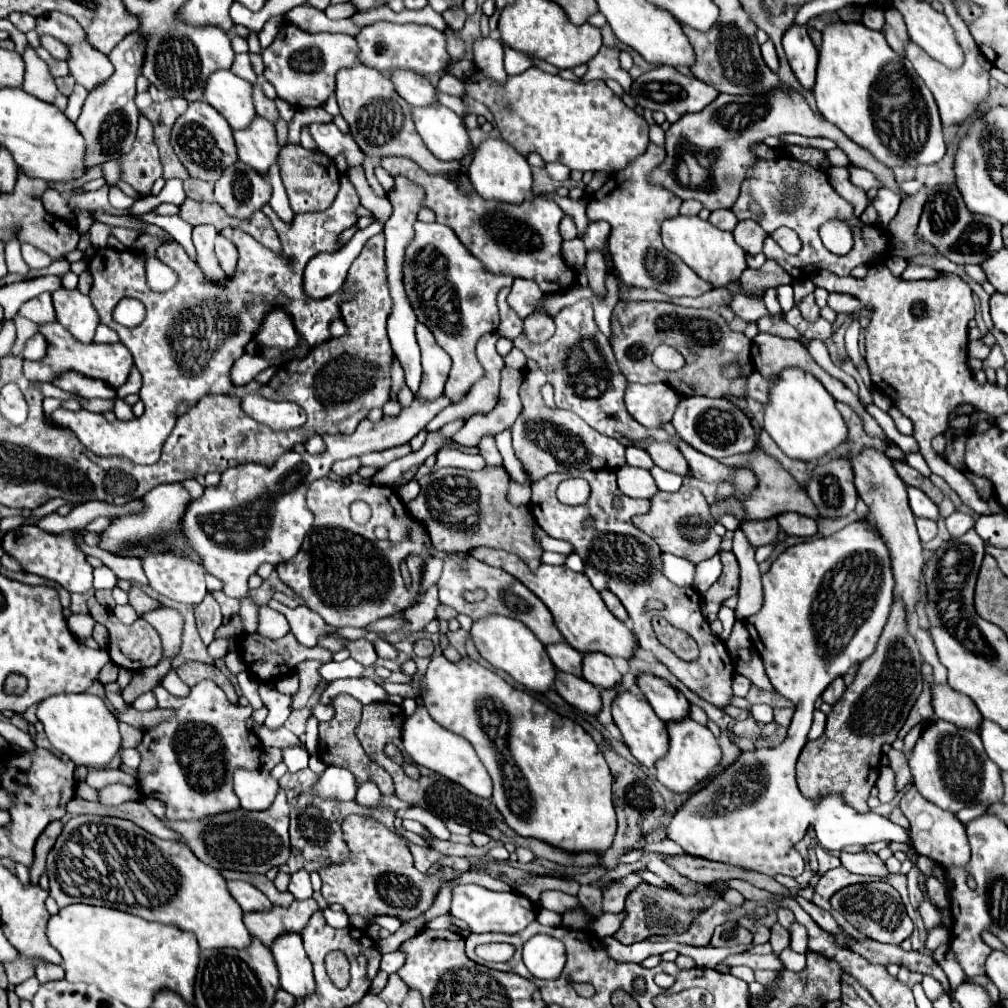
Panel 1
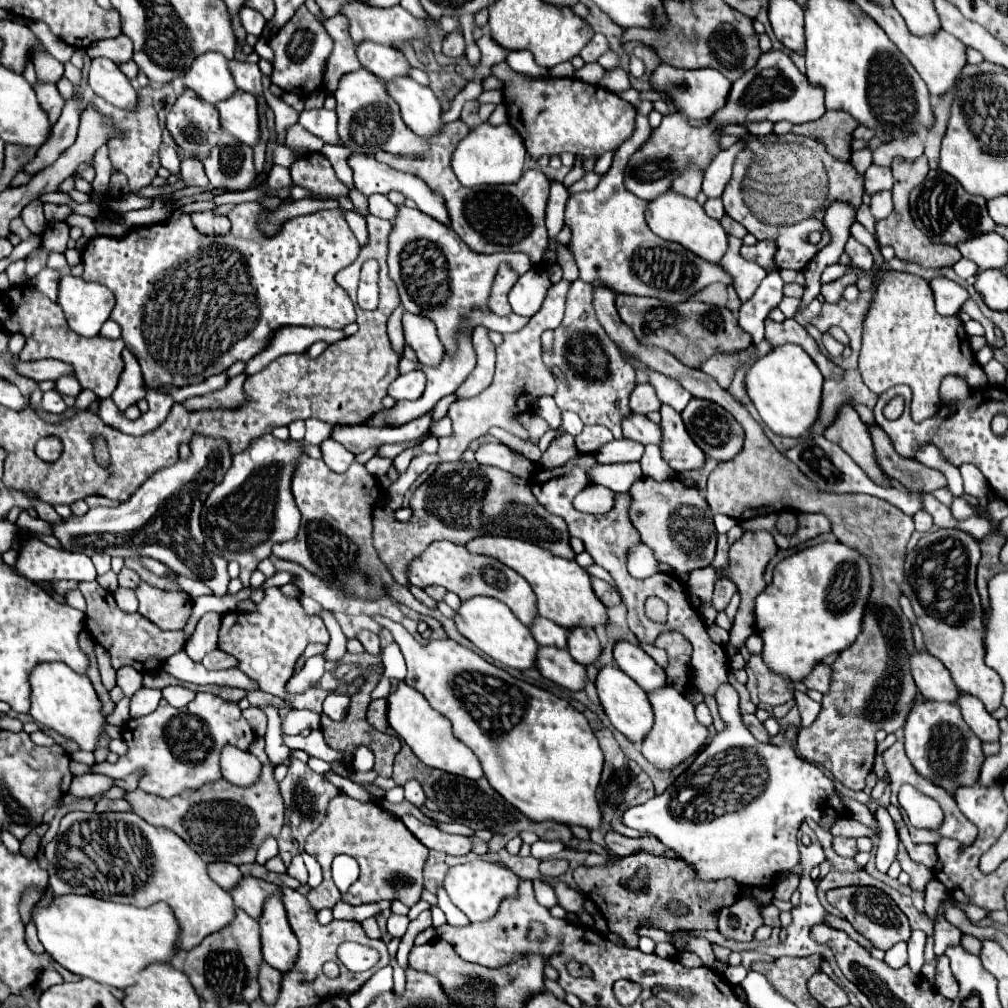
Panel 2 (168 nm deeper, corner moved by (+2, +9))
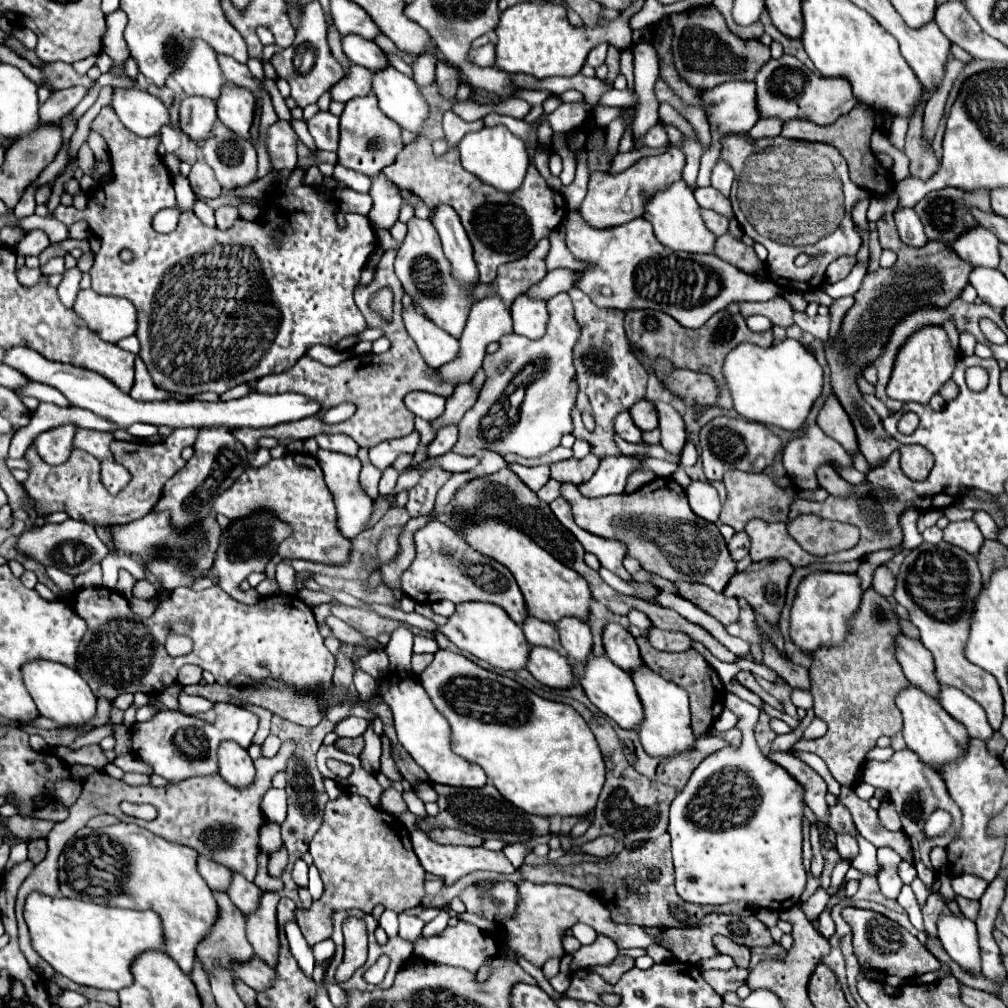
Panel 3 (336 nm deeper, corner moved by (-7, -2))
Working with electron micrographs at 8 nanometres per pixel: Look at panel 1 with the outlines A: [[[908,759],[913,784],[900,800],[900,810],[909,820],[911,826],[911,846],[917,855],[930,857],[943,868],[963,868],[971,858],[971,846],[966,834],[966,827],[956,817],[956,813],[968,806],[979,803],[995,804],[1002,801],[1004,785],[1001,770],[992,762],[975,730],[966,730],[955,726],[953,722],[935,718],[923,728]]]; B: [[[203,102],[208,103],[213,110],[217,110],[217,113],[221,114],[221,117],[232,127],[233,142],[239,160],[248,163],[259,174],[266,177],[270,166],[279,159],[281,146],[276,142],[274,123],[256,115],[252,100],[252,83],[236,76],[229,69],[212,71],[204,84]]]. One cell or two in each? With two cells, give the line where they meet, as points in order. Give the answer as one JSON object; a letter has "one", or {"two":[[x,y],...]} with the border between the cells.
{"A":{"two":[[913,783],[917,790],[929,801],[955,813]]},"B":{"two":[[256,116],[247,126],[233,130]]}}

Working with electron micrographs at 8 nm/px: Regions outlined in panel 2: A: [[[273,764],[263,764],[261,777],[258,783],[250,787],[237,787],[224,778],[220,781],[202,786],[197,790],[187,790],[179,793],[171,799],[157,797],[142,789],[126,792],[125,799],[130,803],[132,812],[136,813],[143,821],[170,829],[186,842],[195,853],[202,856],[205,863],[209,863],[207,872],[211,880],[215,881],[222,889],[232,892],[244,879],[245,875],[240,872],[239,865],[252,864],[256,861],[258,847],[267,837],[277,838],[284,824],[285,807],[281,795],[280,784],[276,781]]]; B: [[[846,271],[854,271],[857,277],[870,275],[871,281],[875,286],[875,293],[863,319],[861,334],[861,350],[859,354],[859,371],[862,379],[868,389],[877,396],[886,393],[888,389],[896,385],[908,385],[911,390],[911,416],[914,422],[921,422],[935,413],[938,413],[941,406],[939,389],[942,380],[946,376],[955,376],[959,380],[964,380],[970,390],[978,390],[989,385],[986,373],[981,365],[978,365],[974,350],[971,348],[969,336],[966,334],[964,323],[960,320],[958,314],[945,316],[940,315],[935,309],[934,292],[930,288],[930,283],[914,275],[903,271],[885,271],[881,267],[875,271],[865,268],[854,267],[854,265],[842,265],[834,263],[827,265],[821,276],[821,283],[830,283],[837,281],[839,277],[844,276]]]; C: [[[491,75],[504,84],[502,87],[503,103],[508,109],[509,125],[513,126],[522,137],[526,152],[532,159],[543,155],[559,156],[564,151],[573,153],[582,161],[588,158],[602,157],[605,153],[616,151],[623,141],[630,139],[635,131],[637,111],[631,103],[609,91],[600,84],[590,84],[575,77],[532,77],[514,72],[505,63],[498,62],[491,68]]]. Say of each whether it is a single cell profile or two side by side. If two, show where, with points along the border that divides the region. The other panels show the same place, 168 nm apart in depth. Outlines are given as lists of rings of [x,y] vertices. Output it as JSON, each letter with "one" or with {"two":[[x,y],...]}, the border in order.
{"A":{"two":[[209,864],[215,861],[227,861],[238,866]]},"B":"one","C":"one"}

